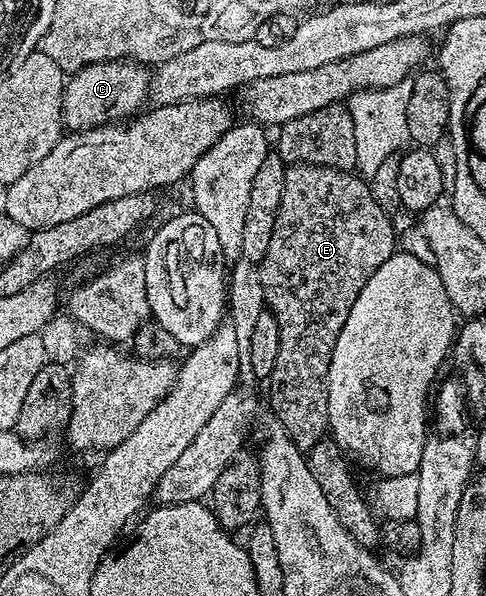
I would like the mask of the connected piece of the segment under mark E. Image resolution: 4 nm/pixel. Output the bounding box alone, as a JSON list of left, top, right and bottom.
[258,165,397,451]

